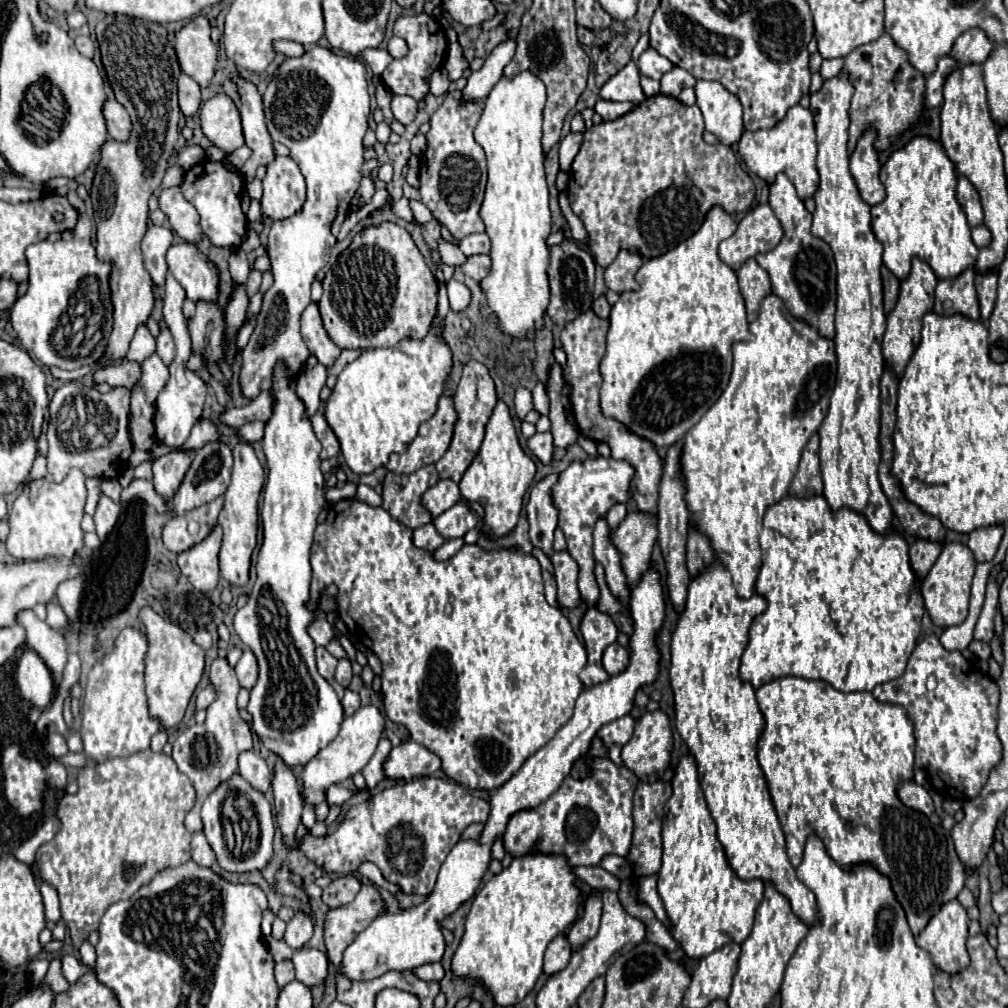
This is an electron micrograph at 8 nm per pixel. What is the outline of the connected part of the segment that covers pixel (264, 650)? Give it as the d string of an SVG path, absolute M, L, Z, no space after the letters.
M278 362L276 366L276 380L272 390L278 398L278 404L272 418L266 422L266 432L262 440L268 464L268 480L264 486L264 502L260 510L264 542L256 560L254 588L246 606L242 606L234 616L234 630L258 660L258 682L250 690L250 702L246 706L252 716L252 730L260 736L262 744L270 752L274 752L280 760L284 760L284 764L294 768L298 764L304 766L306 762L310 762L324 746L328 746L336 738L344 714L334 688L316 670L316 644L308 634L308 624L312 624L314 620L314 610L308 608L312 580L312 568L308 558L314 530L318 524L316 518L324 508L328 508L328 502L324 498L324 476L320 470L320 442L312 430L310 420L304 416L302 402L294 394L294 378L286 376L282 362Z

